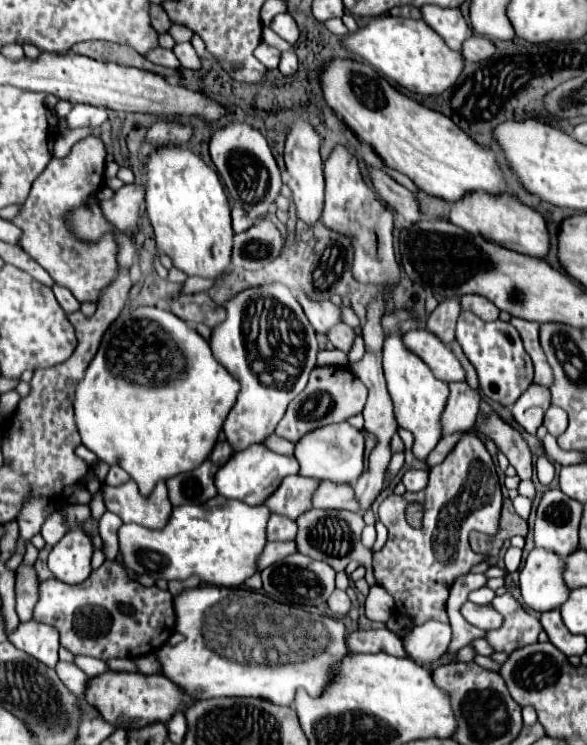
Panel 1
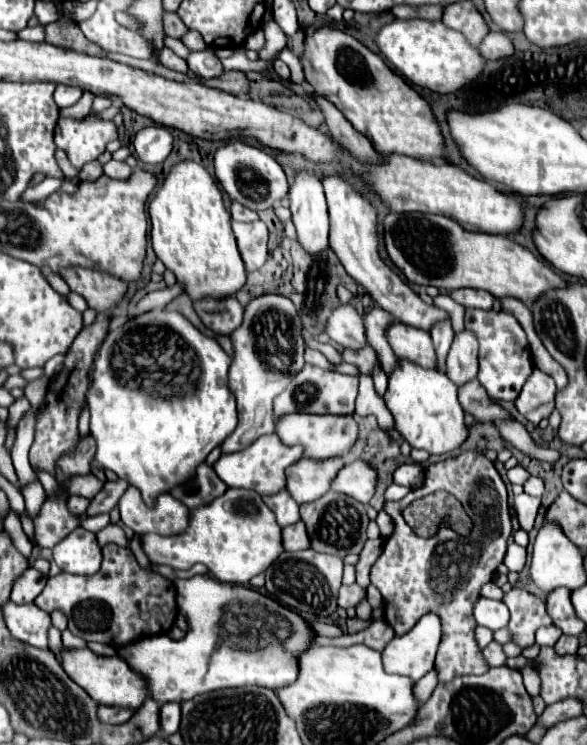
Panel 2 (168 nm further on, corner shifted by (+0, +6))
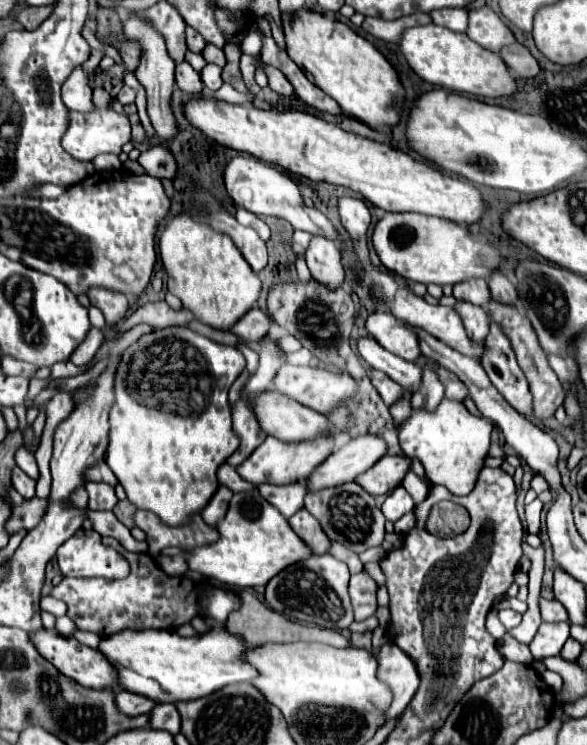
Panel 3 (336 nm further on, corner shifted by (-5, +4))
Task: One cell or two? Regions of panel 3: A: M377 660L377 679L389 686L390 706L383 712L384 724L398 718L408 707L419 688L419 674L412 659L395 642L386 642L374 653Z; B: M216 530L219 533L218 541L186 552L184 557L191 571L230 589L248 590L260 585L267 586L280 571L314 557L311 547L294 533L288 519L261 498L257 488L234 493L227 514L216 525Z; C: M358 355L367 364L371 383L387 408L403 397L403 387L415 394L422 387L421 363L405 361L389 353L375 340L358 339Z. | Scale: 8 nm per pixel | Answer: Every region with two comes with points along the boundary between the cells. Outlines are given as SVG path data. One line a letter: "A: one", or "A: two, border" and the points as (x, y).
A: one
B: one
C: two, border (369, 368), (381, 370), (402, 387)

